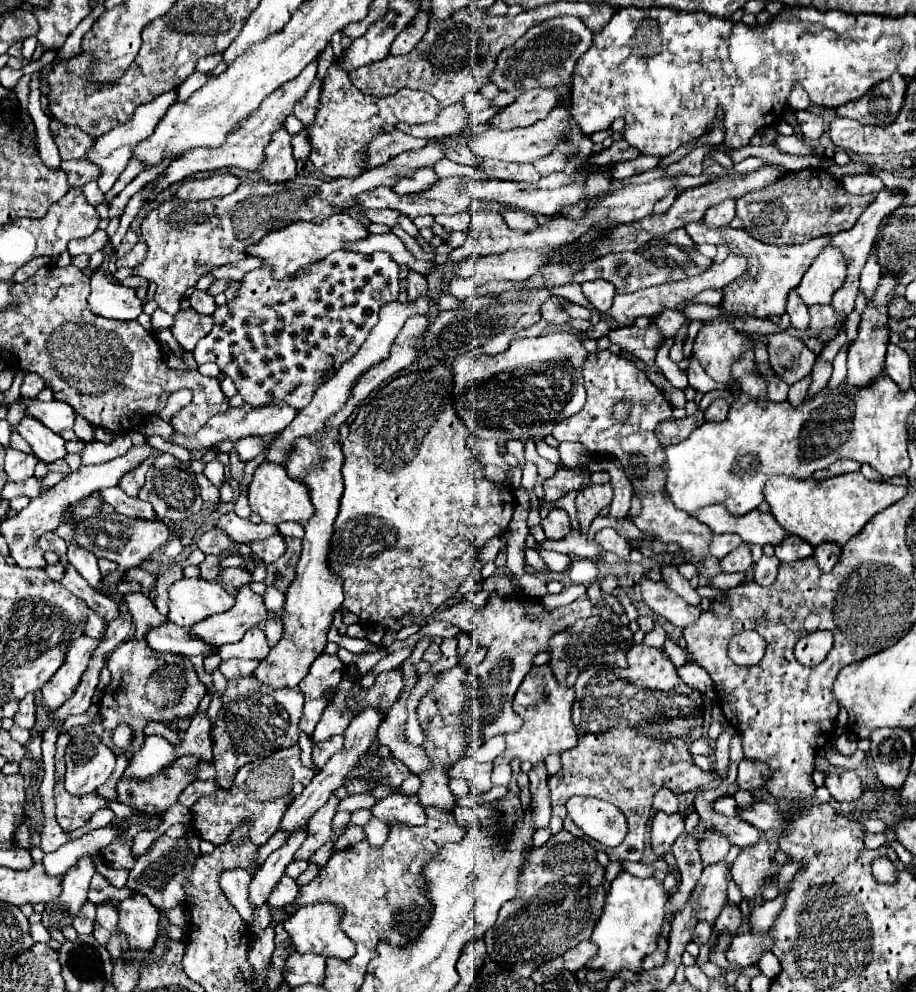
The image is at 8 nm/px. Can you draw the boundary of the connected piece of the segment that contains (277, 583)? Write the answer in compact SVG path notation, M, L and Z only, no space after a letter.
M285 537L287 539L287 551L271 565L267 565L267 577L265 585L273 585L279 591L285 591L295 577L295 567L301 555L301 539Z

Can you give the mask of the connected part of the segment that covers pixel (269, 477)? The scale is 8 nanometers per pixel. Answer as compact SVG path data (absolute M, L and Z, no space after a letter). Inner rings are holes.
M263 461L255 469L247 497L249 497L251 509L255 513L259 513L265 523L271 523L271 525L279 525L279 523L285 523L285 521L305 523L313 515L313 503L311 503L307 487L303 487L303 483L291 479L283 465L277 465L277 463L271 463L271 461Z

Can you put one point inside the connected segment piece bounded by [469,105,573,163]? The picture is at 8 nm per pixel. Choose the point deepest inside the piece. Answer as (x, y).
(516, 145)

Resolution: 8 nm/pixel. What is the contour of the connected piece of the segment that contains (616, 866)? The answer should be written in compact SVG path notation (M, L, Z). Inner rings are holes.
M609 861L609 865L607 865L607 879L605 879L605 889L609 889L609 885L611 885L611 881L619 875L619 873L623 873L625 869L623 869L623 863L621 861Z

